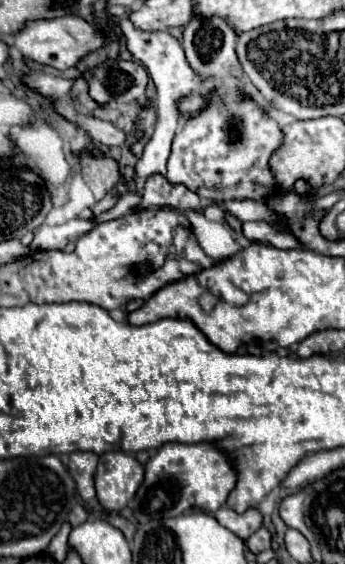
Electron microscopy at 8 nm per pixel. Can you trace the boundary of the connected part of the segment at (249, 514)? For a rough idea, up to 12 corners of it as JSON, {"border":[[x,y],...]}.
{"border":[[230,507],[214,513],[216,521],[246,541],[262,527],[262,515],[246,511],[238,515]]}

